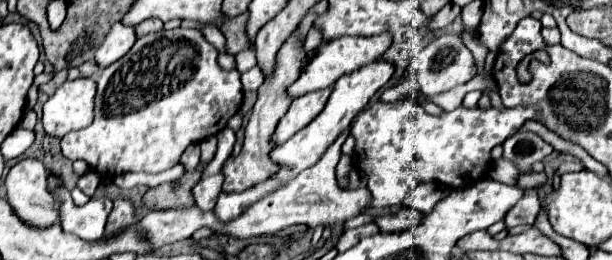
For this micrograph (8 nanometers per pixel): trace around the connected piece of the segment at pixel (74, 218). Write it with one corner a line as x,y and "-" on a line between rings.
58,184
54,198
60,200
62,228
82,240
98,240
104,236
104,226
112,210
112,200
104,196
94,196
88,204
76,206
64,184

